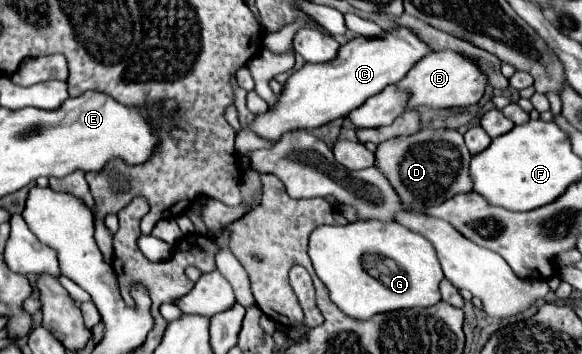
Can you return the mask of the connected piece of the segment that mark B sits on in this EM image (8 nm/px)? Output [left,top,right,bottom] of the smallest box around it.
[397,50,487,110]

